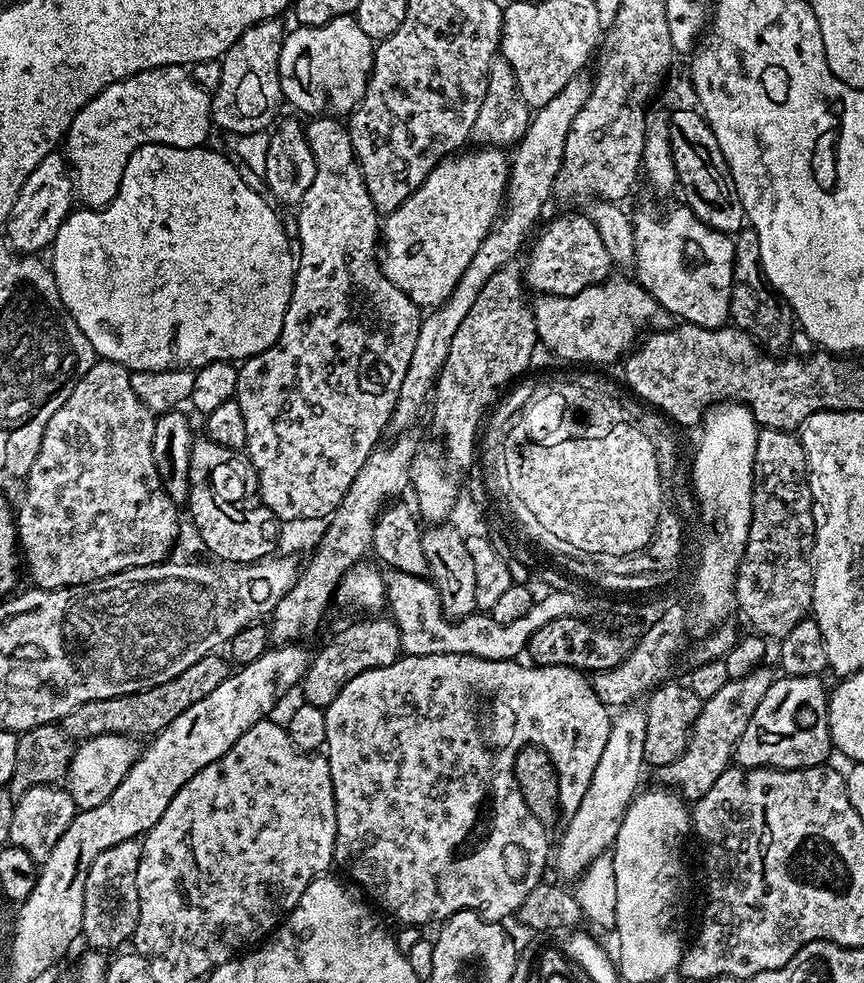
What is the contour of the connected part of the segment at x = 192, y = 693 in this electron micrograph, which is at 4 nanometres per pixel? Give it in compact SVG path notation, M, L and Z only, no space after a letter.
M220 654L202 658L198 662L194 662L194 666L190 666L190 670L182 670L182 674L178 674L178 678L174 678L170 682L162 682L158 686L148 688L145 692L86 702L82 706L78 706L78 710L66 714L66 718L62 721L64 733L76 742L89 740L91 736L100 736L103 732L135 734L137 737L144 736L143 738L151 737L153 734L161 732L166 726L170 726L170 722L174 722L174 718L178 718L178 714L182 714L182 710L190 710L190 706L194 706L194 702L206 698L206 694L210 694L210 690L214 690L214 686L221 684L230 675L229 661L224 656L223 658L220 657Z

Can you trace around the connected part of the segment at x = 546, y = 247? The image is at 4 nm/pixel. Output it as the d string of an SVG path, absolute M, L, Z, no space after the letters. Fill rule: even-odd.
M587 214L560 216L557 220L550 221L545 226L544 233L537 238L536 245L528 256L528 265L523 265L522 279L533 293L573 296L591 284L601 284L603 280L609 279L613 268L610 254L602 242L602 234L598 234L598 226L594 226Z

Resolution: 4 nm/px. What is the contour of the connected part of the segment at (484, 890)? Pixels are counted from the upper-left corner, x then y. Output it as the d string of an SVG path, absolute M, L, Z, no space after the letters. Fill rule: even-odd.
M407 654L401 655L400 659L394 661L390 666L378 667L374 670L364 671L356 678L351 679L350 682L342 688L342 693L338 694L334 702L328 705L324 711L324 717L326 718L326 740L324 752L328 758L328 765L330 766L331 782L334 786L334 798L335 798L335 814L338 818L338 830L336 831L336 844L335 854L333 861L349 872L366 891L367 895L371 897L377 905L381 904L390 915L396 920L401 920L399 923L404 926L425 926L424 924L432 924L435 922L443 922L458 911L473 910L486 921L504 922L505 919L511 917L514 914L514 882L508 878L508 870L504 868L504 860L500 860L500 844L502 844L502 836L504 832L508 832L510 836L514 834L520 818L522 818L522 812L524 812L525 800L521 796L520 788L516 782L515 776L515 762L516 756L520 753L525 746L536 745L540 748L544 748L546 754L553 759L556 764L557 774L559 777L560 785L560 808L565 813L571 814L578 810L582 804L582 798L586 795L586 790L590 788L591 778L594 777L595 766L598 765L598 760L602 756L602 750L606 747L606 740L610 735L612 726L613 713L610 711L608 705L602 702L602 698L598 696L595 689L592 688L591 679L585 673L581 672L578 668L567 668L566 666L546 666L545 668L539 666L526 666L520 664L518 660L494 660L494 659L482 659L477 656L467 656L466 654L426 654L425 656L409 656Z

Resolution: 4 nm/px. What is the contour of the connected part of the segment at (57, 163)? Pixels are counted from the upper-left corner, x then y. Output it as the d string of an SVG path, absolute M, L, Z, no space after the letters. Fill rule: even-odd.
M59 151L46 154L34 170L22 182L22 190L18 190L18 199L14 202L14 210L10 210L6 225L6 239L21 254L40 254L51 249L56 240L58 230L68 213L73 211L74 176L70 165Z

